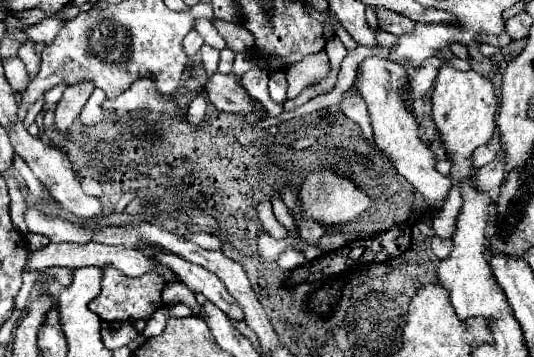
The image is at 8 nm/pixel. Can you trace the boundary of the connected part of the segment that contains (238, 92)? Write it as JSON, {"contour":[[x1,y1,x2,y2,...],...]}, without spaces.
{"contour":[[214,73,206,85,204,85,206,97,210,103,214,103,214,107,218,111,228,111,228,113,252,113,252,99,246,95,246,91,242,87,238,87,238,83,224,75,224,73]]}

